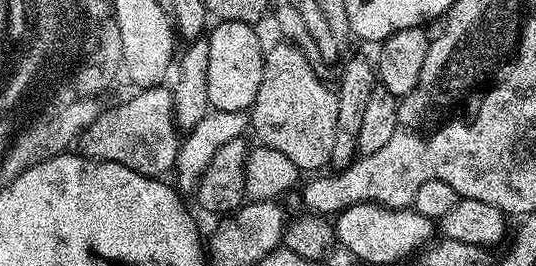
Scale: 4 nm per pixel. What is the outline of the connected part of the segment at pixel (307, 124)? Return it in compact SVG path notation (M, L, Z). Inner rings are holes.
M283 41L263 56L261 89L257 89L257 97L249 112L249 127L253 135L255 131L258 142L289 157L289 161L293 161L293 165L303 173L322 172L326 168L323 166L331 163L333 140L337 138L337 94L319 79L322 79L320 72L307 60L300 47L295 46L294 42Z

